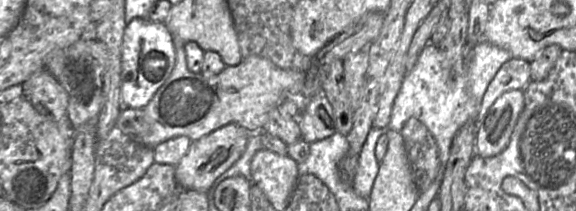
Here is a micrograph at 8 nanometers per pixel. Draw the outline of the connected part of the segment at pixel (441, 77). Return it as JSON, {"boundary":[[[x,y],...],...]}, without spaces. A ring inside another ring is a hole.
{"boundary":[[[485,39],[468,48],[463,58],[452,59],[447,58],[438,46],[428,43],[403,79],[387,128],[400,132],[411,117],[425,124],[438,146],[440,168],[437,177],[443,175],[454,136],[465,124],[476,121],[490,82],[511,57],[506,49]]]}

